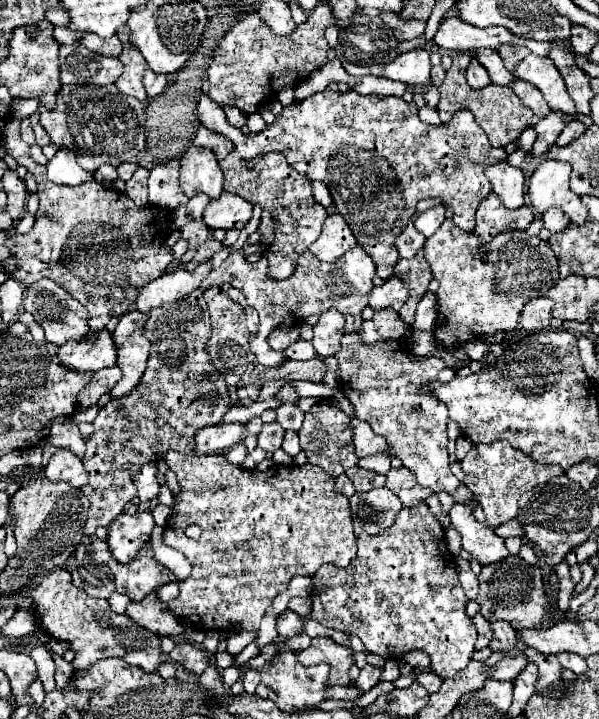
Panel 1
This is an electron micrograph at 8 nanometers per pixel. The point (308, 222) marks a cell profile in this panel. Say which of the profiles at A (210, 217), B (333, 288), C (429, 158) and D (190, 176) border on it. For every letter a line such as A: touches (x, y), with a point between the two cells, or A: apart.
A: touches (238, 195)
B: touches (292, 273)
C: touches (289, 163)
D: touches (222, 175)

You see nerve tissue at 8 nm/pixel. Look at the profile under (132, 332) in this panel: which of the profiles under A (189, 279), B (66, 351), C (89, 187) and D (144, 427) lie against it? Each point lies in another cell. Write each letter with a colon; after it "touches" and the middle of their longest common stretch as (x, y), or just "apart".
A: touches (140, 311)
B: touches (114, 346)
C: touches (126, 312)
D: touches (146, 361)

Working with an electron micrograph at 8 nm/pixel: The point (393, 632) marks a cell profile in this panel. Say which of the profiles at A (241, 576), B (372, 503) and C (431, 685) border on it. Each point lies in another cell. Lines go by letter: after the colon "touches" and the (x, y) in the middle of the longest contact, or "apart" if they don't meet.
A: touches (338, 565)
B: touches (384, 529)
C: touches (438, 675)

